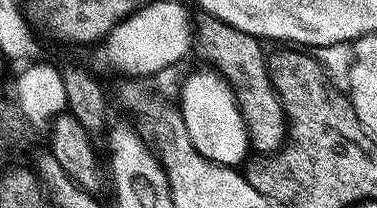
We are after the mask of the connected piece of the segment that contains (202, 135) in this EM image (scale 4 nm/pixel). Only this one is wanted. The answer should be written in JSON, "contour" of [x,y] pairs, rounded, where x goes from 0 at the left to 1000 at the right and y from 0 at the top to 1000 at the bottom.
{"contour":[[[573,341],[544,346],[554,351],[512,351],[493,380],[475,481],[480,567],[491,582],[515,707],[552,774],[599,803],[637,798],[663,731],[658,716],[666,716],[666,639],[639,567],[642,510],[629,505],[631,471],[599,375]]]}

